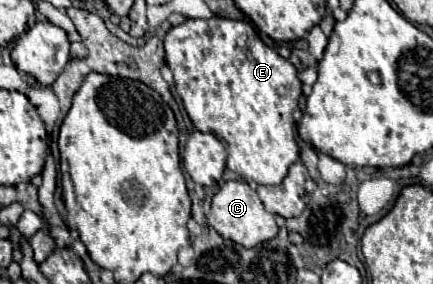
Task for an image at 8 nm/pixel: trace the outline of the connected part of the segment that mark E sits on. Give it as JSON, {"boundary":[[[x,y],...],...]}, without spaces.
{"boundary":[[[212,17],[186,19],[164,37],[166,65],[170,67],[176,91],[192,125],[202,133],[212,133],[228,147],[228,169],[258,185],[280,185],[292,163],[298,161],[298,145],[294,141],[294,109],[302,95],[302,83],[296,67],[270,49],[248,21]]]}

